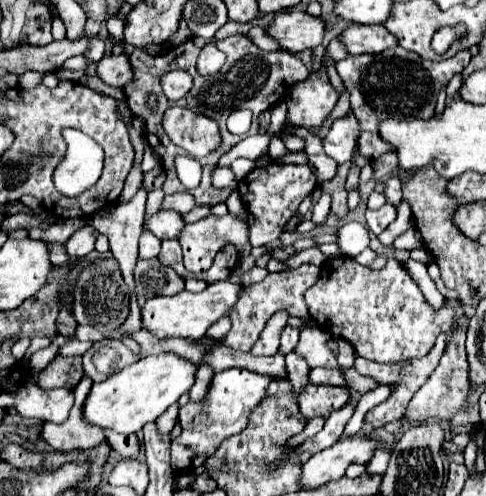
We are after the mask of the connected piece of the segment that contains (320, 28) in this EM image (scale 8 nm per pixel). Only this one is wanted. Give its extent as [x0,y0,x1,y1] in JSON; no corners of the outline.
[265,12,325,54]

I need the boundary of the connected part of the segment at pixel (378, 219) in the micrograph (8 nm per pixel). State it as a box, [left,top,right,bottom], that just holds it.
[367,204,397,236]

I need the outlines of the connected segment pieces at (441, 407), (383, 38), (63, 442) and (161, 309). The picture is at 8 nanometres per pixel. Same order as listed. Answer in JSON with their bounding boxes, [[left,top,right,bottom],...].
[[407,314,469,422],[341,24,397,56],[43,376,105,452],[141,282,241,340]]

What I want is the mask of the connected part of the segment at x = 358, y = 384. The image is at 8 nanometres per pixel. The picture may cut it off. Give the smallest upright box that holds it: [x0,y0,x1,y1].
[340,367,379,394]

